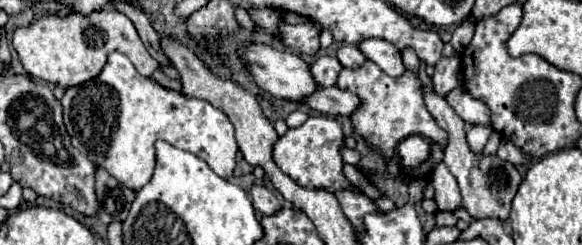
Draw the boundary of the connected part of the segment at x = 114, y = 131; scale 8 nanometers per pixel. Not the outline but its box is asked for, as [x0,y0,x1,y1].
[62,51,236,191]

